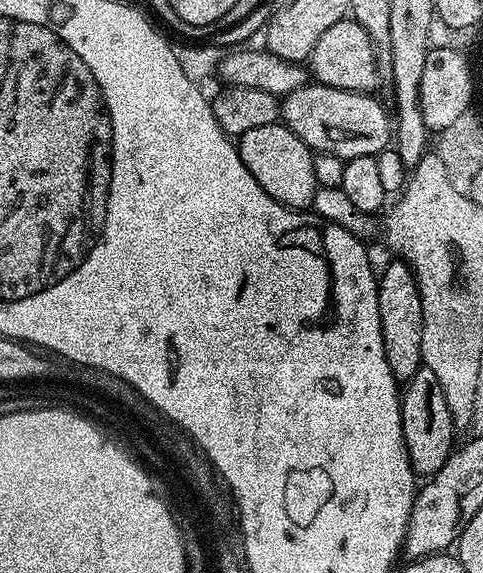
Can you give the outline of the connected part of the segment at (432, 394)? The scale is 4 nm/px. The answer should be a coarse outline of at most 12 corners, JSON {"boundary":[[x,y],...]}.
{"boundary":[[432,370],[400,399],[410,464],[429,478],[448,462],[456,429]]}

